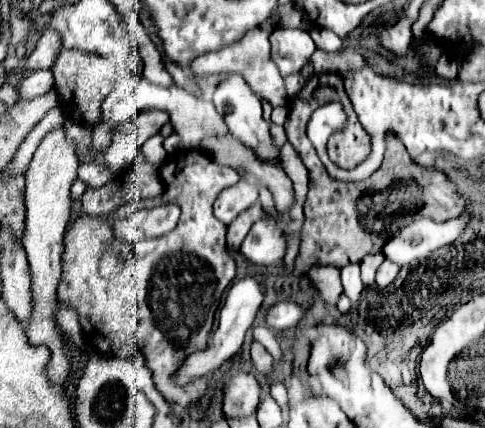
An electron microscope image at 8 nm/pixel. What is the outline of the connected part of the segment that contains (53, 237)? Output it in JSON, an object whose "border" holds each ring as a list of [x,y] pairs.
{"border":[[[62,126],[48,132],[44,140],[40,142],[38,150],[34,152],[34,158],[30,162],[30,168],[26,172],[26,232],[22,238],[22,244],[28,254],[30,272],[32,272],[32,292],[34,292],[34,314],[28,324],[28,340],[30,344],[44,344],[52,352],[52,360],[48,364],[48,376],[54,384],[66,384],[68,372],[70,372],[70,356],[66,342],[60,334],[60,328],[56,324],[56,288],[60,284],[62,276],[62,254],[64,254],[64,232],[66,224],[70,220],[70,186],[76,180],[76,168],[78,158],[74,152],[74,144],[66,140],[66,134],[62,132]]]}

